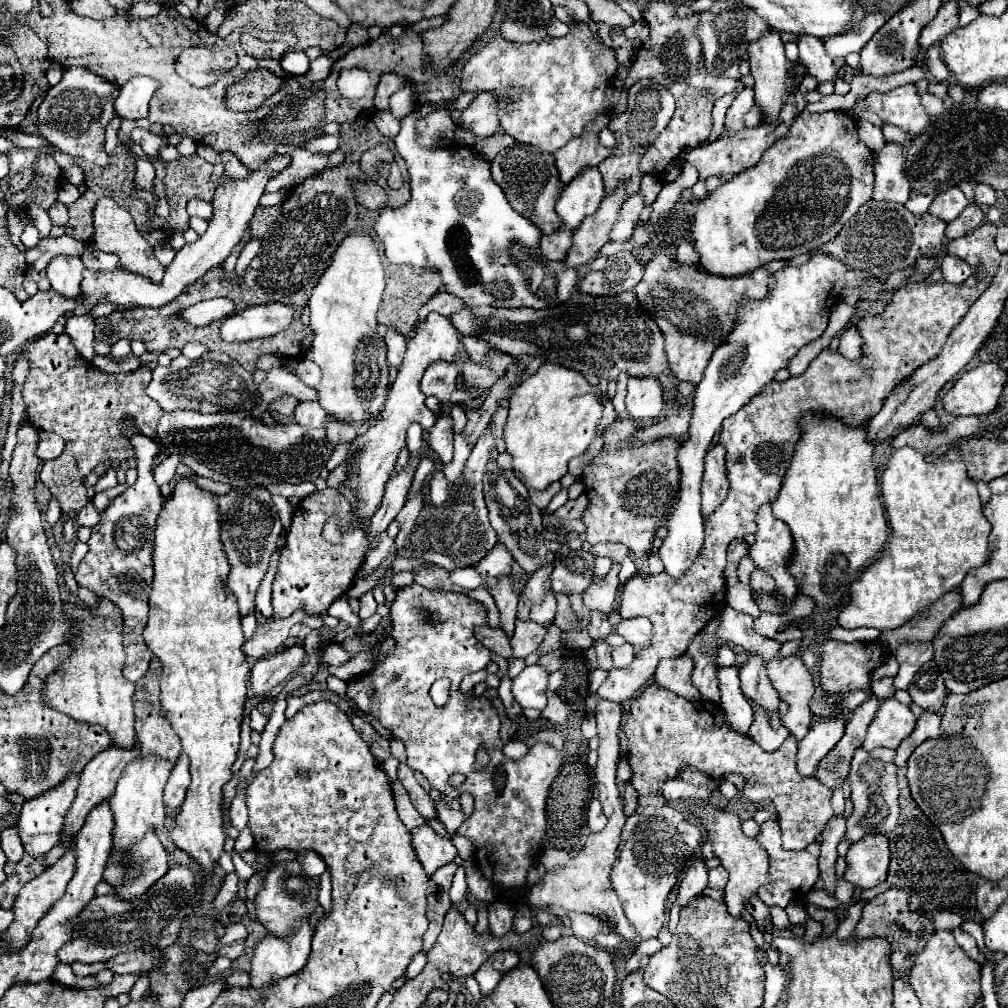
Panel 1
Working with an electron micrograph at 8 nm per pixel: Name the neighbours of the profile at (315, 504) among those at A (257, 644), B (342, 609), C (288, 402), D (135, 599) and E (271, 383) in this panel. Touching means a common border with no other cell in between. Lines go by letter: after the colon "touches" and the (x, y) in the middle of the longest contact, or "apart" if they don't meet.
A: touches (291, 614)
B: touches (335, 599)
C: apart
D: apart
E: apart

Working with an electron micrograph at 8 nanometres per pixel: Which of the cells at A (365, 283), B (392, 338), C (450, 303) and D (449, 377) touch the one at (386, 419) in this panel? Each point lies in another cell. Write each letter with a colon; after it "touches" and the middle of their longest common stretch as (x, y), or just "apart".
A: touches (384, 404)
B: touches (404, 354)
C: touches (435, 312)
D: touches (425, 371)

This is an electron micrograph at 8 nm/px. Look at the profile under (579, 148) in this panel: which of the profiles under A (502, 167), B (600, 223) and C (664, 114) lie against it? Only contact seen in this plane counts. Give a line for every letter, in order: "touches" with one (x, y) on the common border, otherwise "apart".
A: touches (557, 170)
B: apart
C: touches (605, 158)

